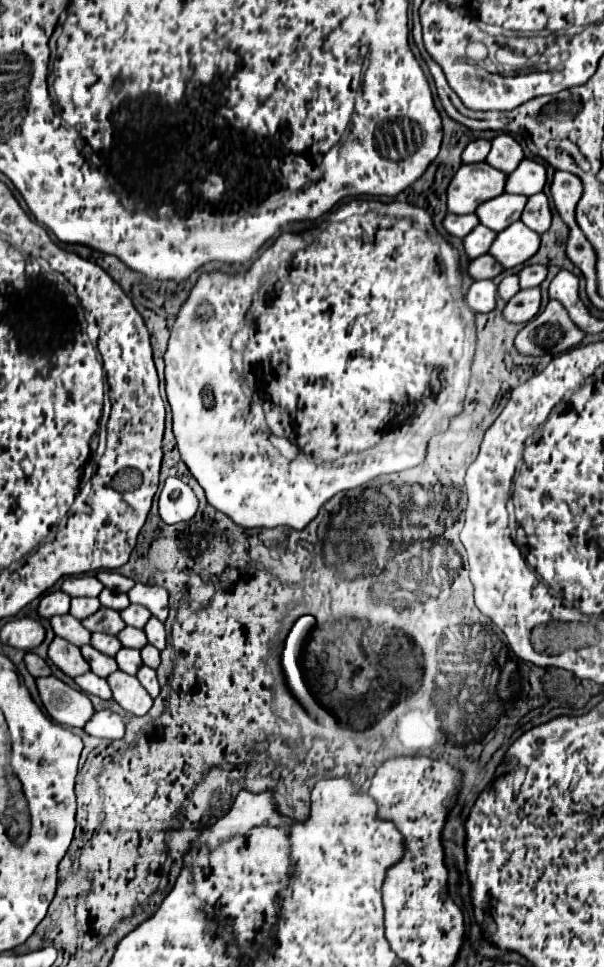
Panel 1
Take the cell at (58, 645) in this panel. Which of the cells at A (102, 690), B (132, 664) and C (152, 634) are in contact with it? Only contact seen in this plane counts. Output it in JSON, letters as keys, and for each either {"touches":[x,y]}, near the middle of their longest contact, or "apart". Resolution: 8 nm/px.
{"A":{"touches":[82,673]},"B":"apart","C":"apart"}

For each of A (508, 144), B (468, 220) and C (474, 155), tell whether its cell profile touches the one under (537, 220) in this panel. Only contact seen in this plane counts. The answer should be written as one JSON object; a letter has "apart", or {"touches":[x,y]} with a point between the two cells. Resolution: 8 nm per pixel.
{"A":"apart","B":"apart","C":"apart"}

